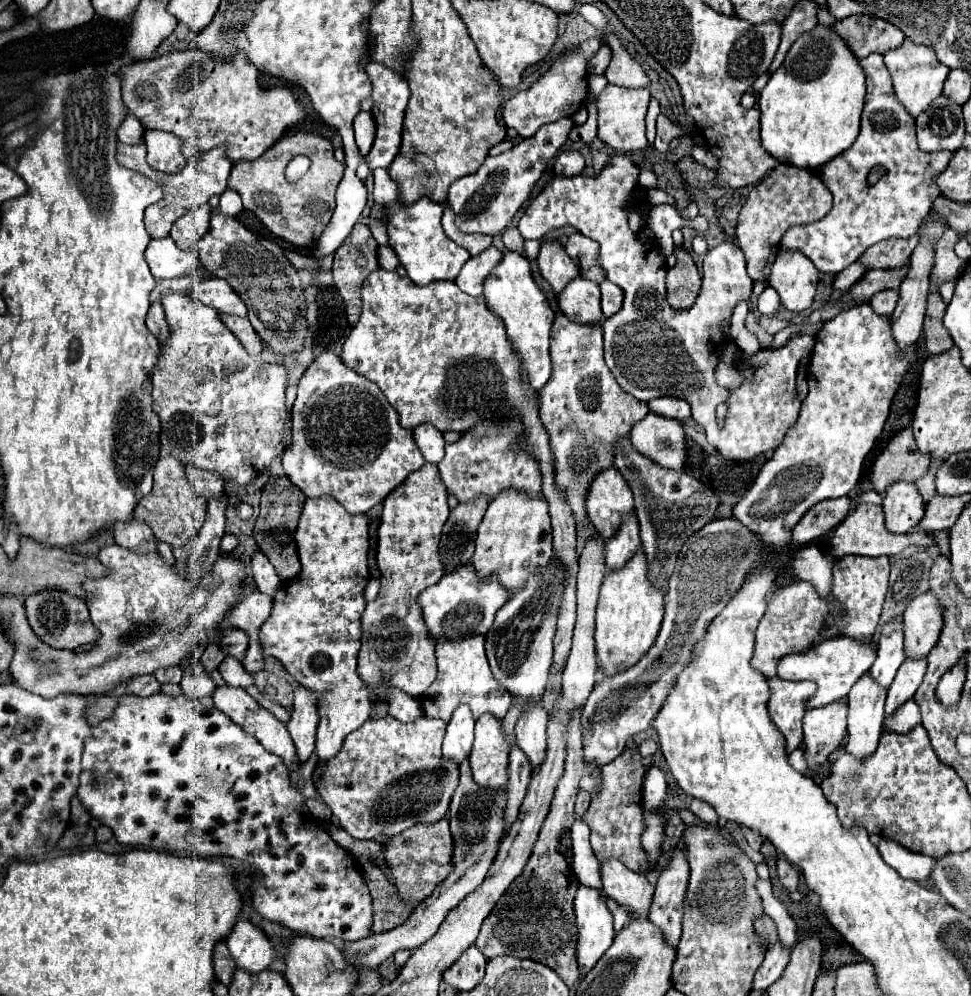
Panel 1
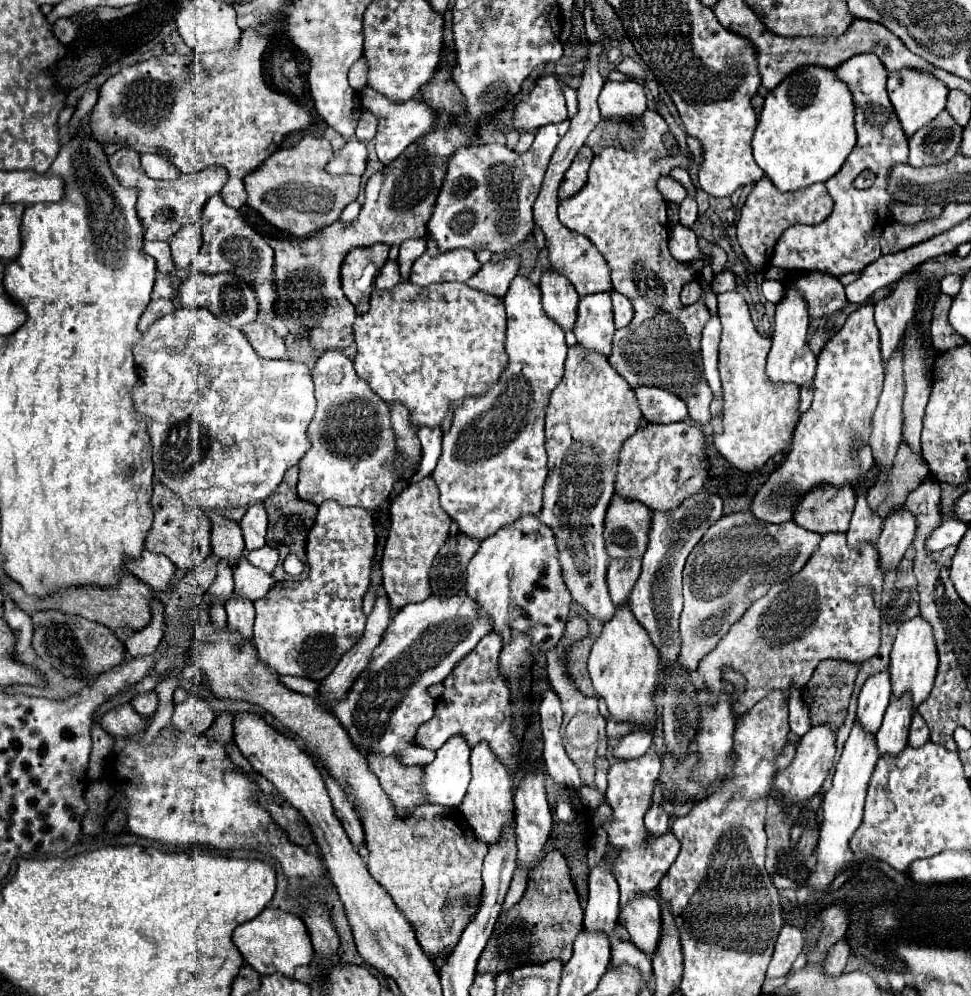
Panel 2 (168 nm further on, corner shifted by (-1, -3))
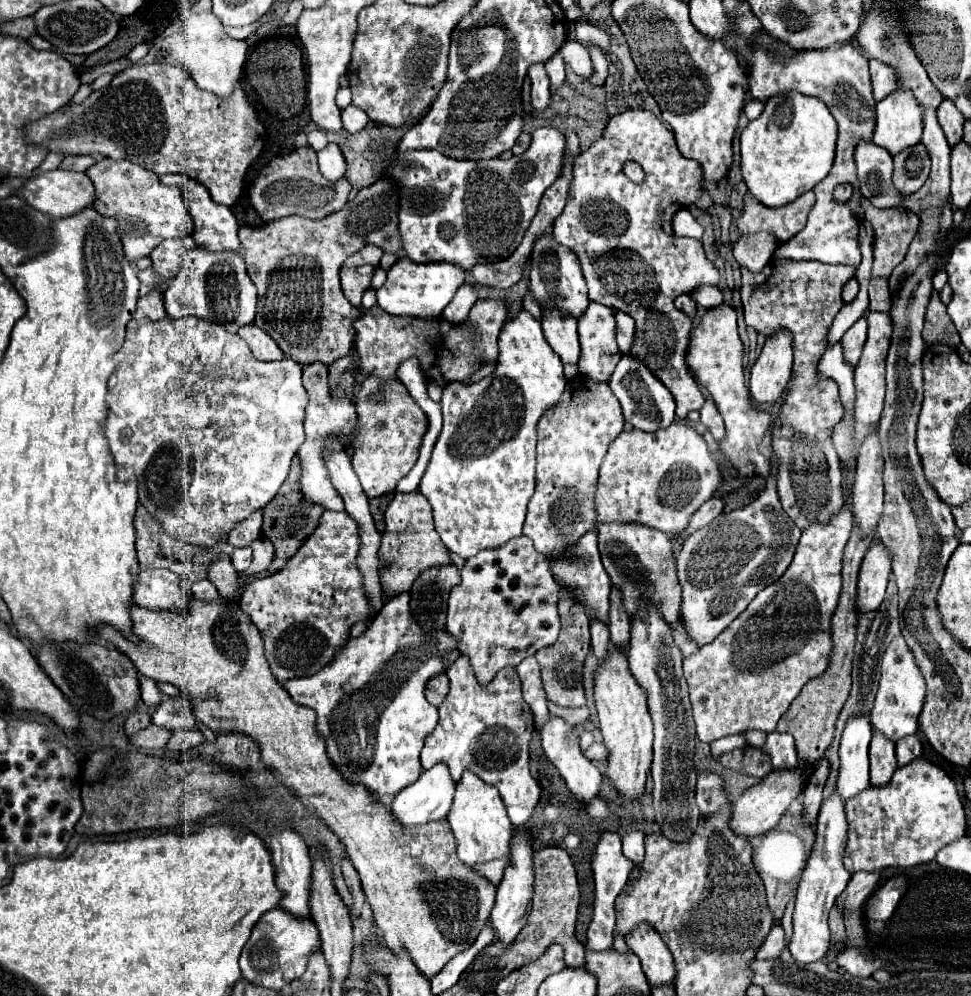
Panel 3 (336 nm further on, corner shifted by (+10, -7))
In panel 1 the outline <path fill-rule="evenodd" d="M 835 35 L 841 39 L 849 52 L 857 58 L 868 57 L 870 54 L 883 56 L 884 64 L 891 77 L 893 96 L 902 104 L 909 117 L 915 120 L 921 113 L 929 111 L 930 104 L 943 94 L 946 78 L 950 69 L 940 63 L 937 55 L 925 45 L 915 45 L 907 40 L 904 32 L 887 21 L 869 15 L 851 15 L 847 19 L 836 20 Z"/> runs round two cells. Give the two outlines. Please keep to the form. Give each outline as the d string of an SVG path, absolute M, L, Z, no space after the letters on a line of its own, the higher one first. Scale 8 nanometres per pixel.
M863 14L836 20L834 30L835 35L857 58L868 57L870 54L884 56L901 47L904 40L907 40L904 32L895 25Z
M904 40L904 44L898 49L893 49L893 52L886 53L883 61L891 77L893 96L902 104L909 117L913 117L913 120L921 113L929 111L930 104L943 94L946 78L951 71L946 65L940 63L931 48L912 44L909 40Z

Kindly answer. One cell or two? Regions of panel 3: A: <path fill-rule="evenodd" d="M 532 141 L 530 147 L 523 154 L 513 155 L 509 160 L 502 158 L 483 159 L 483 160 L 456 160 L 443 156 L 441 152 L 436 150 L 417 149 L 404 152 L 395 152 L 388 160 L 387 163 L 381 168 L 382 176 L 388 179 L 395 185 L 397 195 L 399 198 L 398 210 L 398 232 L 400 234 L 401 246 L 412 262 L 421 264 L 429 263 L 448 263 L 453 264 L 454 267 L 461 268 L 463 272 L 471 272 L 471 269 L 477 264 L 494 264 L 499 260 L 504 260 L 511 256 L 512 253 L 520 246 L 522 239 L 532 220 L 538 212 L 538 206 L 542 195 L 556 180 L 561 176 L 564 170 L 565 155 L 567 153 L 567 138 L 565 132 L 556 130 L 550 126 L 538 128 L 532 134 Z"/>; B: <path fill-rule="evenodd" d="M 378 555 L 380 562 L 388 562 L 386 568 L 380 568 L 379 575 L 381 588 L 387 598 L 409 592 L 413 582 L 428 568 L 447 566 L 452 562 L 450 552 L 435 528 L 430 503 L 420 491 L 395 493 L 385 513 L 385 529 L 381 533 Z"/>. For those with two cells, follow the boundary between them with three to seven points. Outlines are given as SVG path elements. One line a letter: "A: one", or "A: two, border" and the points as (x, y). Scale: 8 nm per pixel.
A: one
B: one

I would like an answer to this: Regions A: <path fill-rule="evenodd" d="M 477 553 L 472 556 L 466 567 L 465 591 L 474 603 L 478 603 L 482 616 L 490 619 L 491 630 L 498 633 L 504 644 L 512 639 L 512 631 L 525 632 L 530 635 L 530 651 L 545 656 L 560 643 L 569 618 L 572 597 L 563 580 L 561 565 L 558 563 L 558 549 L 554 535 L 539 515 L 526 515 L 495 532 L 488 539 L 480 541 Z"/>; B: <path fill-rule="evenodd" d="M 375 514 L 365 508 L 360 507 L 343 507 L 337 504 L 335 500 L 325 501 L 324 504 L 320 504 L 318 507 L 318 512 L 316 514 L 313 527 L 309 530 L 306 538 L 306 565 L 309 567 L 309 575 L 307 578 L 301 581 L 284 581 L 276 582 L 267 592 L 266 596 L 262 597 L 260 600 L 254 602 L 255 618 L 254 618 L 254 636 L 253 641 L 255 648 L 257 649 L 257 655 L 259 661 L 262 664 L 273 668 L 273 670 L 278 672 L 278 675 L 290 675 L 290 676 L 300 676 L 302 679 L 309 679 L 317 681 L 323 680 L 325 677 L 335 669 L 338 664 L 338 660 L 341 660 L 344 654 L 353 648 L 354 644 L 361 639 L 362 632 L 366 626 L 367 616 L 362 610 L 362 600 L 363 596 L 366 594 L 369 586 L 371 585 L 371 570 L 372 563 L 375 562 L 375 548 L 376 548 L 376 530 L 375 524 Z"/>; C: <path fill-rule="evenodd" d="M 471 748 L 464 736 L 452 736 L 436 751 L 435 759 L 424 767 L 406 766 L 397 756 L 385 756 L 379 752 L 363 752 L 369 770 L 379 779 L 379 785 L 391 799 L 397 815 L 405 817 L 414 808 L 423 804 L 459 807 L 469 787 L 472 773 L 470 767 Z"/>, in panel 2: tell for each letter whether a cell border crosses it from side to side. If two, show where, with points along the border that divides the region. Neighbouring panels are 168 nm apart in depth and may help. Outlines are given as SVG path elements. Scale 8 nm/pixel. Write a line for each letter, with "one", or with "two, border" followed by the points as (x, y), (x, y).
A: one
B: one
C: two, border (424, 767), (421, 788), (428, 802)

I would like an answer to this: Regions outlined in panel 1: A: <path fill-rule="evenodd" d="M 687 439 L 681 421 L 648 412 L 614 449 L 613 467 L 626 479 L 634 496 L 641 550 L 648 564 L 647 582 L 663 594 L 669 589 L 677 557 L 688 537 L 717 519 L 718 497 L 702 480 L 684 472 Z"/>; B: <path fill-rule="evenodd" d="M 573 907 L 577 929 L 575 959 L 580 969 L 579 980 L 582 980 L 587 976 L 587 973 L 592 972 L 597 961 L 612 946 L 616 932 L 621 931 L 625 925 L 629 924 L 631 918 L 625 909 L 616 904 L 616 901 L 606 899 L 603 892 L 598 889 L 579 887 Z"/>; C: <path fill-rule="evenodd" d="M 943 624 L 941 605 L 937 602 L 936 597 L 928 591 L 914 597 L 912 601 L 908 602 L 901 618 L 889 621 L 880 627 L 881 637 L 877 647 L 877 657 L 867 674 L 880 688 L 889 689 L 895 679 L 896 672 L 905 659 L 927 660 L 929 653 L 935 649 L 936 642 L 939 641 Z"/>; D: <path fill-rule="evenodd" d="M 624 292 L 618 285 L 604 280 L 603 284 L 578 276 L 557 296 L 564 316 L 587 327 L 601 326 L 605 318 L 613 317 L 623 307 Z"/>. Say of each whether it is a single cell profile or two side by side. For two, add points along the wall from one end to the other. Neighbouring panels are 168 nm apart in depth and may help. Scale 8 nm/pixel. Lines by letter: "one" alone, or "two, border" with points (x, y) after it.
A: two, border (629, 436), (628, 442), (645, 458), (660, 467), (683, 471)
B: two, border (606, 899), (606, 906), (611, 912), (612, 927), (615, 932)
C: two, border (901, 618), (902, 646), (903, 654), (906, 658)
D: two, border (599, 284), (600, 305), (604, 318)

